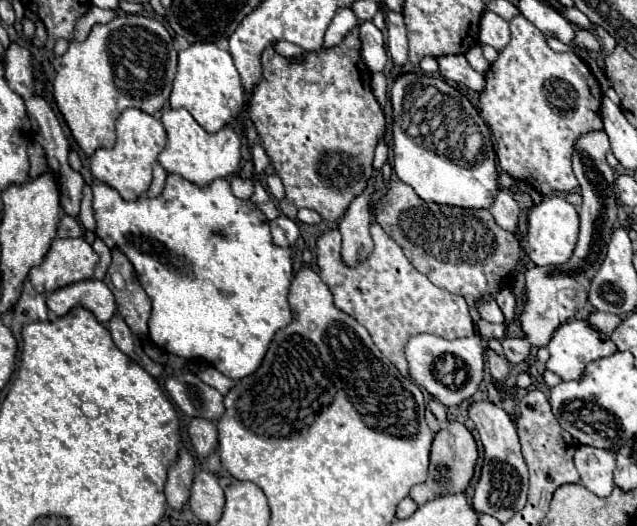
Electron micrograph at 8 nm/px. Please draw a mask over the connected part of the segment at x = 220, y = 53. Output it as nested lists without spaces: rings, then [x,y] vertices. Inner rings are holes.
[[[213,42],[194,43],[179,52],[179,64],[169,102],[173,110],[177,110],[177,106],[187,108],[189,114],[207,132],[217,132],[225,124],[233,124],[243,110],[245,92],[231,54],[227,50],[221,50]]]

